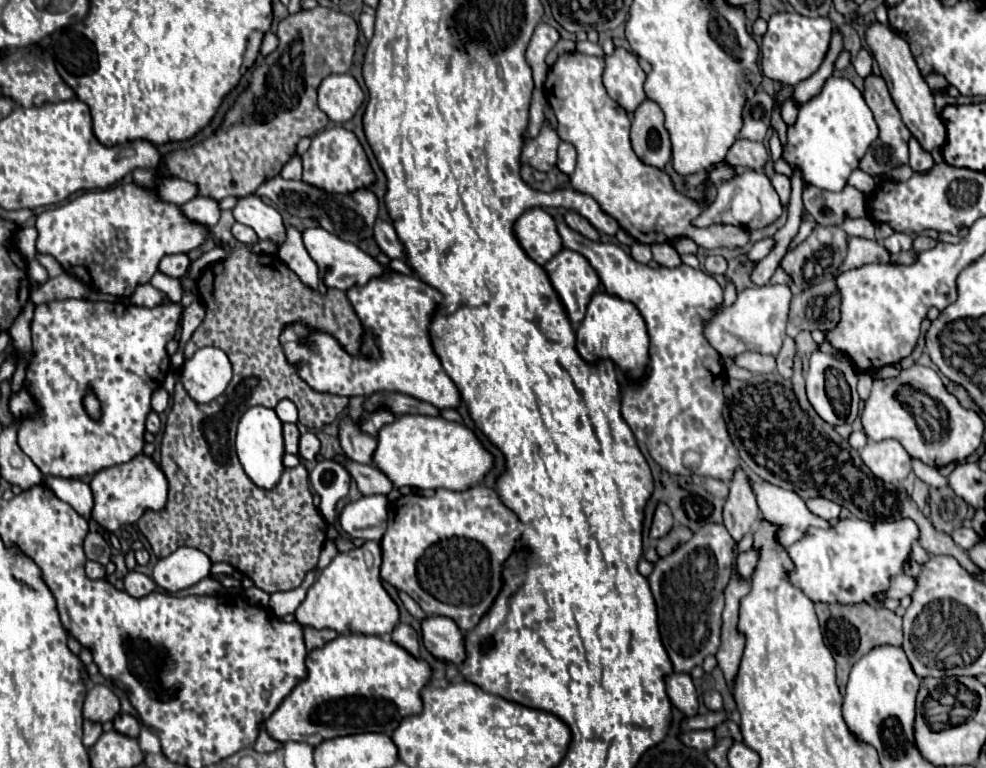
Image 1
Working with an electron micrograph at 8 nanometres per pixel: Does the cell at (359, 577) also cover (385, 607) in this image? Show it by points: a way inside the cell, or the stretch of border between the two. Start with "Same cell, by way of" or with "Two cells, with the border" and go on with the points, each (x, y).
Same cell, by way of (385, 605)

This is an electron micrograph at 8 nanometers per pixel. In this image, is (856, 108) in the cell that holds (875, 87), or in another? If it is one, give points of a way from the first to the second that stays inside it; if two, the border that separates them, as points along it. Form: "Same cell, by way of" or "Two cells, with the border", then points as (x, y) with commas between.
Two cells, with the border (859, 168), (862, 157), (870, 148), (870, 145), (875, 143), (879, 137), (878, 124), (864, 99), (863, 92)

